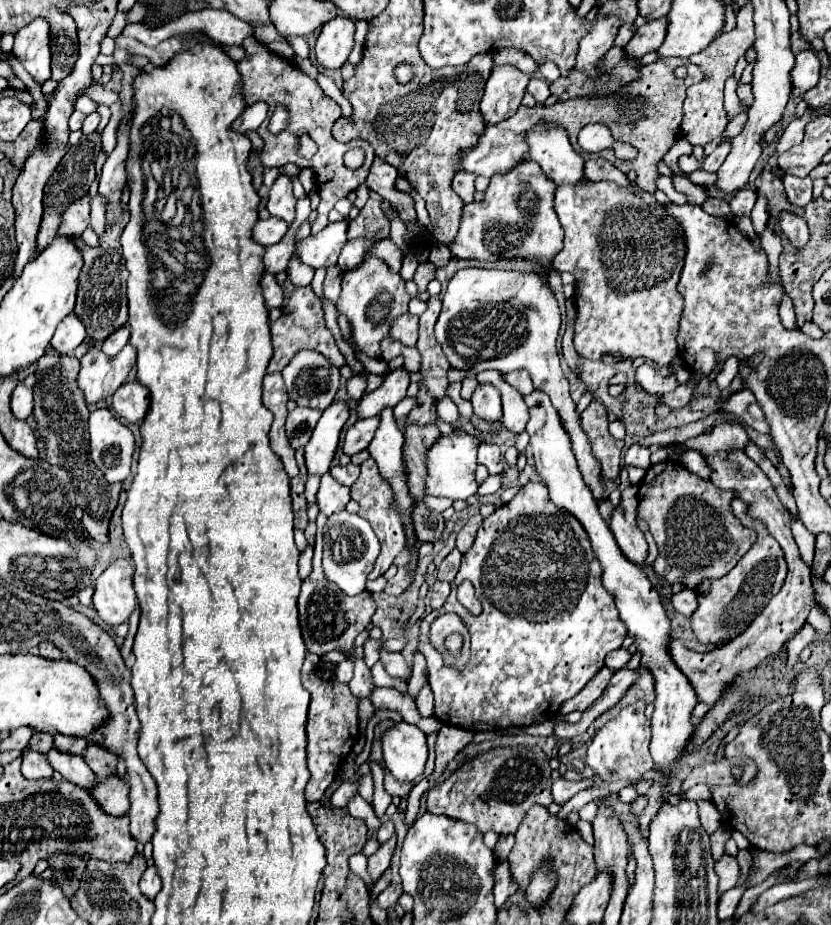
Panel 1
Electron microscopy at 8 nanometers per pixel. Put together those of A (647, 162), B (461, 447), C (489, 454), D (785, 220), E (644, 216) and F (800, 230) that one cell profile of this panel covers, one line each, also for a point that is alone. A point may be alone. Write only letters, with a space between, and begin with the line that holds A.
A
B
C
D F
E

